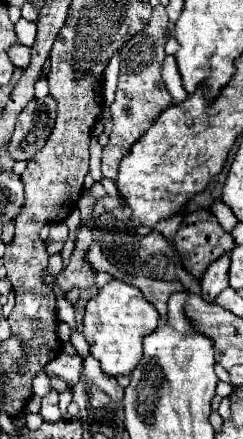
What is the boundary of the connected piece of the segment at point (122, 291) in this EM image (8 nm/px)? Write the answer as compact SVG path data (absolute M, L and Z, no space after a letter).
M120 280L108 282L104 288L100 288L98 296L94 296L86 304L86 314L82 320L82 334L90 346L90 354L100 360L102 370L108 376L120 376L130 374L136 364L142 358L142 338L144 334L150 334L160 324L160 316L156 308L146 302L146 298L136 290L136 286L130 286Z

